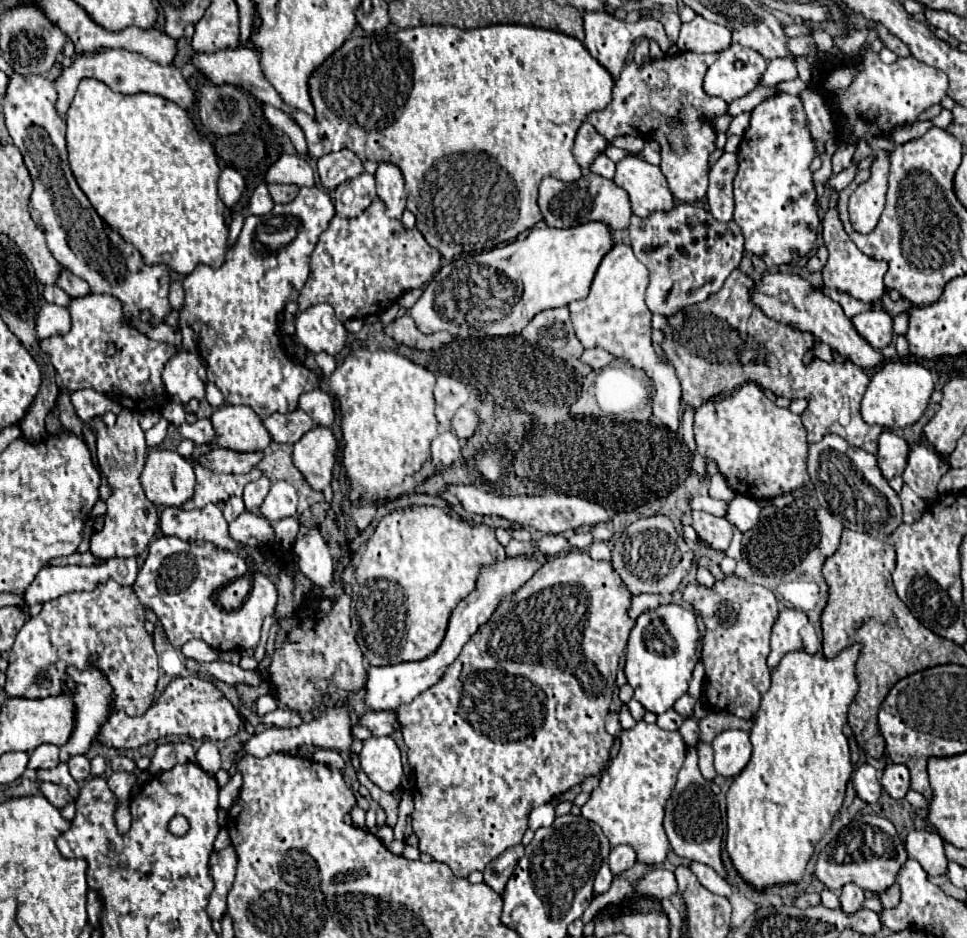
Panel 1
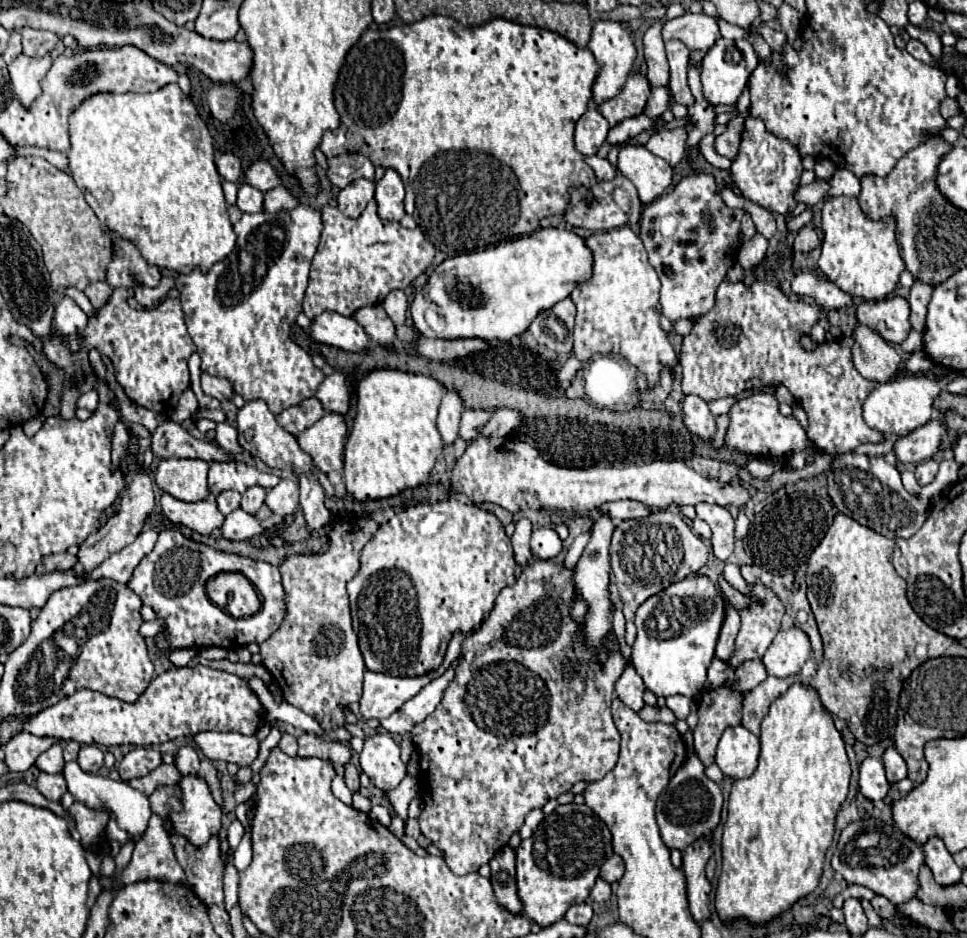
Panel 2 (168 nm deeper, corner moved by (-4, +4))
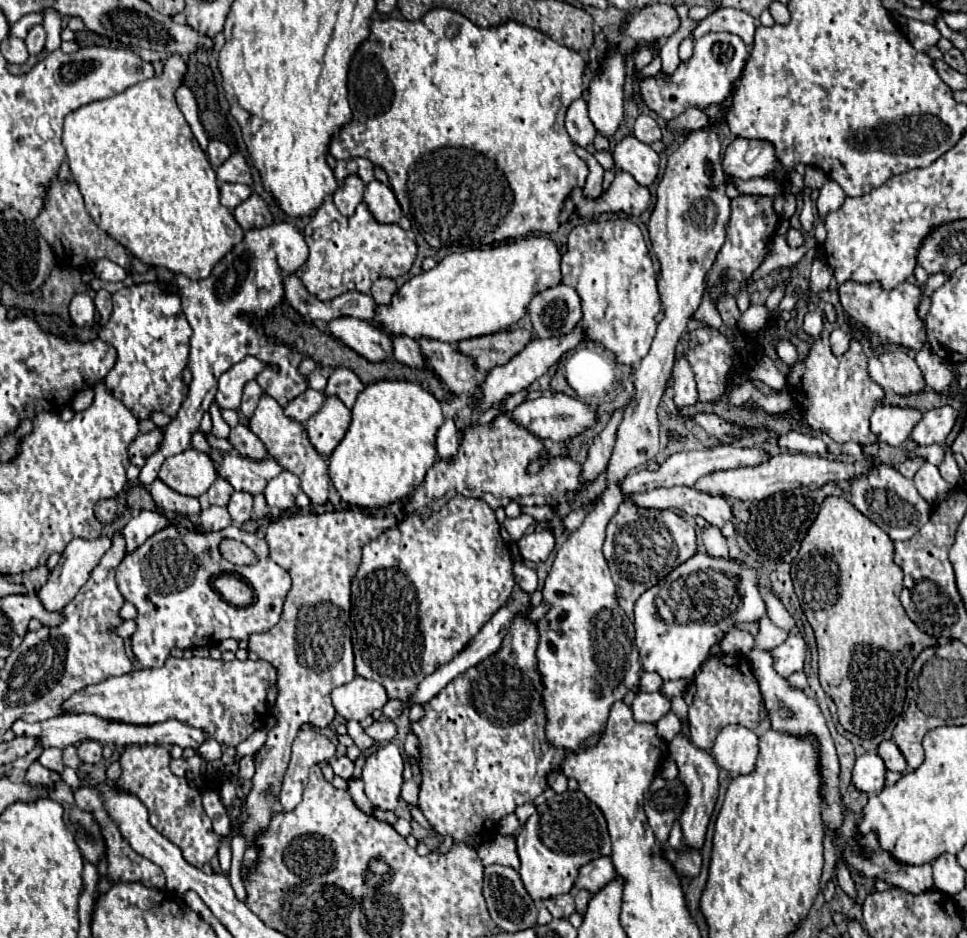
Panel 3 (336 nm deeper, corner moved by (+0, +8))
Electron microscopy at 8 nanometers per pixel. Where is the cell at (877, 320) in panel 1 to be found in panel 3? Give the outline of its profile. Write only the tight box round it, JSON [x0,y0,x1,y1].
[839,281,925,351]

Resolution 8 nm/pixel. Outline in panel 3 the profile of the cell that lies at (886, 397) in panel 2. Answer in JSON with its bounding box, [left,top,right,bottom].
[871,405,921,447]

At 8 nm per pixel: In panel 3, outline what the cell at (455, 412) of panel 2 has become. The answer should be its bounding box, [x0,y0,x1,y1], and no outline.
[437,417,459,461]

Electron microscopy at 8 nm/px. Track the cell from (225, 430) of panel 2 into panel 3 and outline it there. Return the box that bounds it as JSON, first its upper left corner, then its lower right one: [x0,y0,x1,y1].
[227,425,267,459]

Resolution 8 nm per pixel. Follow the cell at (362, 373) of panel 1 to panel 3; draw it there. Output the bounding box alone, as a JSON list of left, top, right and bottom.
[329,379,443,507]

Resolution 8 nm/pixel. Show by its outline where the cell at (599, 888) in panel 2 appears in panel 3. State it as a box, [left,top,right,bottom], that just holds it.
[573,889,591,915]

